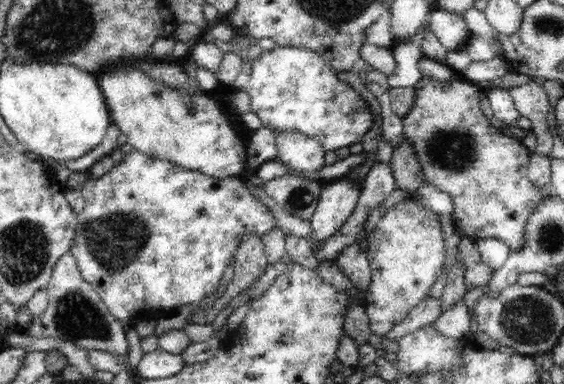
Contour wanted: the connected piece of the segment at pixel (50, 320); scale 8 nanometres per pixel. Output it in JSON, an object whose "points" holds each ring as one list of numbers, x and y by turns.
{"points":[[66,251,54,265,53,274,47,285,49,305,46,310,33,317,30,326,24,330,30,336,53,336,90,350,103,350,128,358,128,341,122,322,116,320,105,302,91,285,82,279,76,259]]}

